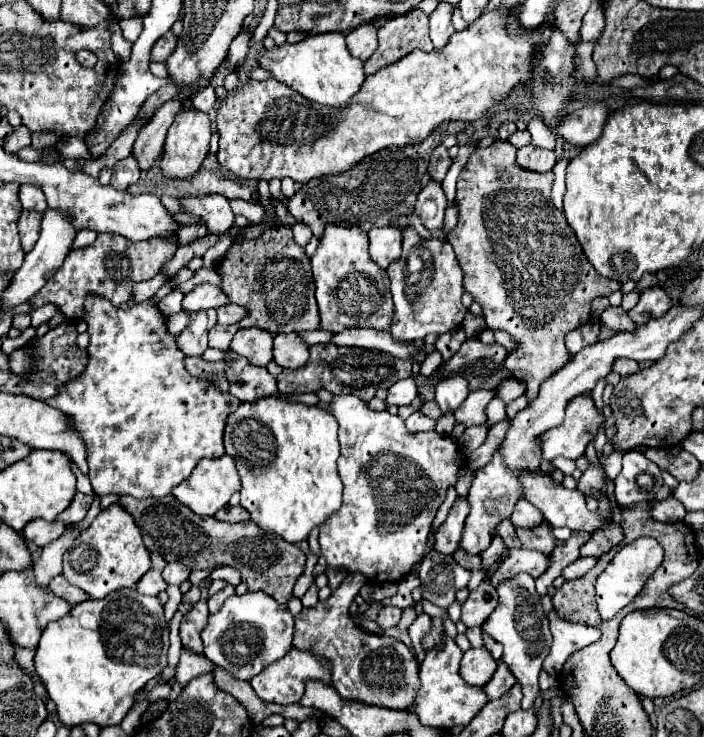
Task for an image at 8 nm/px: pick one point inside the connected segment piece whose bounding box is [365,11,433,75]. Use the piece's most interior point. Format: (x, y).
(400, 36)

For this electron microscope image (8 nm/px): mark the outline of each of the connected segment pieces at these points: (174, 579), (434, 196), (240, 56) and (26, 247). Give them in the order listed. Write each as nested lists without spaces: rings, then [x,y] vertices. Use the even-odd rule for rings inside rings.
[[[169,563],[165,569],[163,569],[163,579],[169,583],[169,585],[181,585],[183,581],[189,579],[189,569],[183,567],[183,563]]]
[[[429,179],[429,183],[421,189],[421,193],[417,197],[415,213],[421,217],[421,221],[427,229],[437,231],[443,225],[445,207],[447,207],[447,197],[443,193],[441,183],[435,179]]]
[[[243,29],[239,37],[235,37],[235,41],[233,41],[231,47],[229,47],[229,61],[233,61],[233,63],[243,63],[243,59],[245,59],[247,53],[249,53],[249,39],[251,39],[251,35],[249,35],[247,29]]]
[[[21,211],[21,217],[19,217],[19,237],[21,237],[21,245],[23,245],[23,251],[29,253],[37,239],[39,239],[39,227],[41,227],[41,213],[37,211]]]

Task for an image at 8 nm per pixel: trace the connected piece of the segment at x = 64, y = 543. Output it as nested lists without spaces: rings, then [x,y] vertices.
[[[69,525],[67,531],[55,539],[55,543],[49,543],[43,547],[43,555],[39,557],[39,561],[35,563],[33,571],[35,571],[35,577],[37,577],[37,583],[39,585],[49,585],[49,581],[57,575],[61,575],[63,567],[61,567],[61,559],[63,559],[63,553],[67,551],[67,547],[71,547],[73,539],[81,533],[79,527],[75,525]]]

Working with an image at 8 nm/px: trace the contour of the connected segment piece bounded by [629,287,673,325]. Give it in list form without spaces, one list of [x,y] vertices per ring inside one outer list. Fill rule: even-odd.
[[[651,287],[641,293],[637,307],[631,309],[629,315],[637,325],[645,325],[649,317],[655,317],[655,319],[663,317],[671,309],[671,305],[673,305],[671,299],[667,297],[667,293],[661,287]]]

